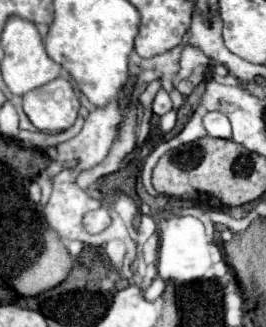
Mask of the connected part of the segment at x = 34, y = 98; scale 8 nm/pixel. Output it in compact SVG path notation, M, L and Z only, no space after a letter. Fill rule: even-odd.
M62 67L59 78L51 80L49 84L41 86L41 88L35 88L31 92L27 92L23 96L23 110L25 114L29 116L29 120L33 122L33 126L37 130L43 130L43 132L61 132L61 130L67 130L73 126L77 114L79 114L79 98L75 96L75 90L71 86L71 82L67 80L69 72Z

